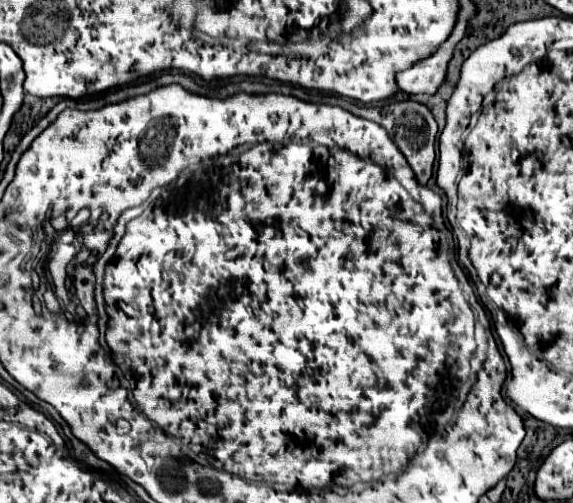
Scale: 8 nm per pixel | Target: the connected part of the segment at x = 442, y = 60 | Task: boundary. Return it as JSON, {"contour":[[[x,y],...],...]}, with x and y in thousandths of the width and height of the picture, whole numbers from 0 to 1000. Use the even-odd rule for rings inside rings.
{"contour":[[[799,32],[792,64],[750,115],[691,147],[695,171],[712,187],[761,187],[778,159],[782,123],[789,119],[796,87],[813,72],[813,56],[817,56],[817,40]]]}

